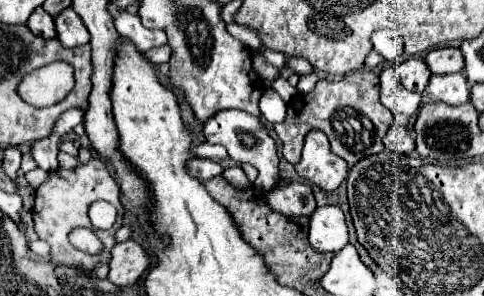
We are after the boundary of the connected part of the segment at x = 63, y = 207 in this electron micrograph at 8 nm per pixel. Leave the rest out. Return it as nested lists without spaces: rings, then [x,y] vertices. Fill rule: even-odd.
[[[92,158],[88,164],[78,164],[72,170],[58,168],[54,172],[50,172],[50,178],[44,184],[40,184],[40,188],[36,190],[36,204],[34,204],[32,212],[34,212],[36,232],[38,232],[40,240],[46,240],[50,244],[50,248],[52,248],[52,262],[54,264],[66,264],[68,268],[80,266],[84,270],[94,270],[94,266],[98,264],[96,256],[80,252],[80,250],[76,250],[68,242],[68,234],[76,226],[88,226],[90,230],[94,230],[96,236],[100,234],[98,238],[104,244],[104,250],[98,254],[100,262],[108,262],[110,260],[110,250],[116,244],[114,242],[114,232],[122,226],[122,216],[124,216],[124,210],[122,210],[122,204],[120,204],[118,196],[120,196],[120,188],[116,184],[116,180],[110,176],[106,164],[102,160],[98,160],[98,158]],[[96,200],[108,200],[118,210],[118,218],[116,218],[116,222],[114,222],[114,226],[110,230],[98,230],[98,228],[94,228],[92,222],[90,222],[90,218],[88,218],[88,208]]]

